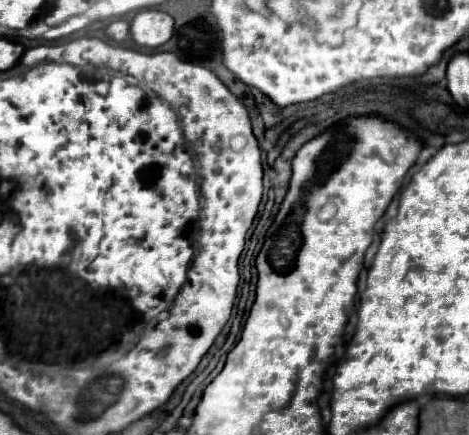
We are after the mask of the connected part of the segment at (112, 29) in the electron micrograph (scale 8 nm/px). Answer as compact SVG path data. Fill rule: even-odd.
M125 19L115 21L115 23L111 23L111 25L105 29L105 33L107 33L107 37L109 37L109 39L113 39L113 41L121 43L121 41L129 35L129 23L127 23Z

